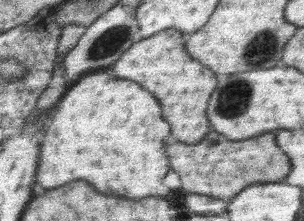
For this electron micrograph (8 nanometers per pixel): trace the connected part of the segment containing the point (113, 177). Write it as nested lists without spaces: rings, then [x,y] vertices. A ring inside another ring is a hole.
[[[108,67],[87,73],[65,92],[51,110],[42,139],[37,185],[40,192],[44,192],[70,183],[72,179],[90,179],[90,175],[94,175],[104,181],[90,183],[94,183],[94,187],[106,195],[120,195],[128,199],[166,195],[168,188],[162,185],[162,179],[170,171],[170,165],[164,151],[164,137],[170,133],[170,125],[162,119],[160,102],[150,91],[130,79],[111,75]]]

